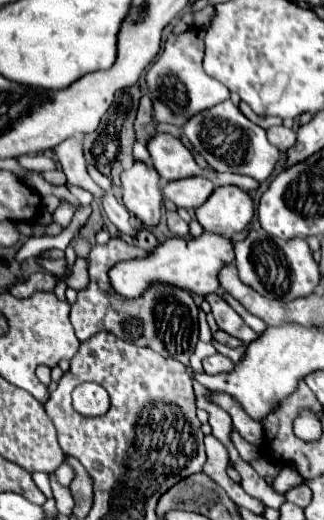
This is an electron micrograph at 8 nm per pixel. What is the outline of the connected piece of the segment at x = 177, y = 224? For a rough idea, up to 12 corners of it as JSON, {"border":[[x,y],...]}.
{"border":[[167,211],[169,231],[177,237],[189,233],[187,223],[175,211]]}

